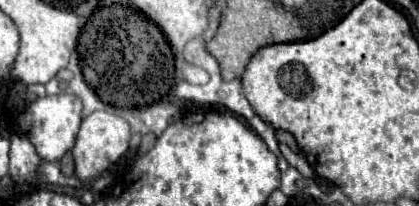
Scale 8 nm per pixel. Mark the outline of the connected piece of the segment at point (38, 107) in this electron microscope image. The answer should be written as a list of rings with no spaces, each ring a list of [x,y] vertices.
[[[58,93],[52,97],[36,99],[20,113],[20,129],[26,131],[26,137],[32,141],[32,145],[36,147],[36,153],[40,155],[42,161],[48,161],[48,163],[60,161],[62,155],[74,147],[76,133],[78,133],[80,121],[82,121],[80,111],[82,111],[82,103],[76,95]]]

